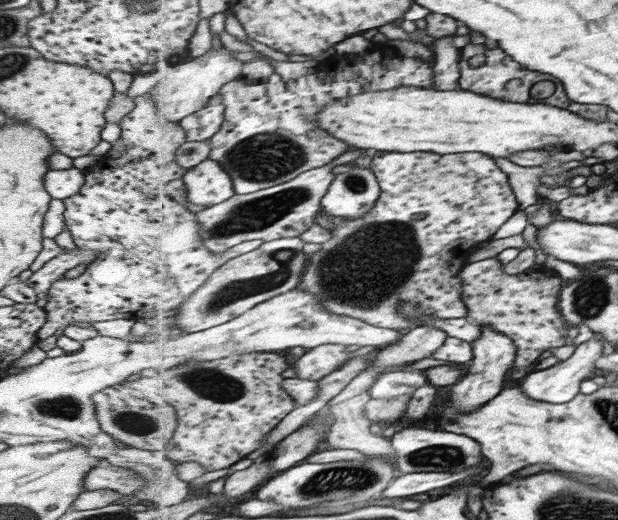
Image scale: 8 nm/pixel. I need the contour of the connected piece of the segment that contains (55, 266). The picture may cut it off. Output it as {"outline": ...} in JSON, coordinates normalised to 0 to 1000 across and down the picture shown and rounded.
{"outline":[[[149,479],[128,481],[118,485],[102,485],[70,506],[57,525],[50,523],[40,548],[55,556],[57,562],[76,560],[79,550],[102,533],[102,527],[125,510],[144,506],[155,496],[155,483]]]}

